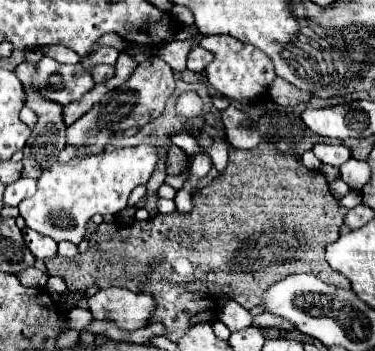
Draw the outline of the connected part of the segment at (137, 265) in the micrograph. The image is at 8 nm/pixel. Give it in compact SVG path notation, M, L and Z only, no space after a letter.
M263 143L263 145L255 147L255 149L235 149L235 147L229 147L229 163L227 163L225 171L221 175L217 175L207 187L199 189L193 195L193 209L189 213L179 213L179 211L173 211L173 213L167 213L167 215L159 213L159 215L155 215L149 221L135 221L135 223L129 223L129 225L101 223L93 231L93 235L89 239L89 249L85 253L77 253L75 257L53 257L53 259L47 259L45 265L47 265L49 275L57 275L57 277L61 277L67 283L69 291L85 291L87 287L97 283L101 289L103 287L123 287L123 289L129 289L133 293L147 293L157 303L157 309L155 309L155 313L153 313L153 317L149 319L147 325L161 323L161 325L165 325L167 333L185 331L189 327L189 317L193 317L193 315L197 315L201 311L207 311L207 309L221 309L227 299L239 301L245 309L257 307L261 303L261 295L263 295L265 287L269 287L271 283L275 283L275 281L279 281L279 279L283 279L283 277L287 277L291 273L313 273L319 279L323 279L325 283L331 283L331 285L341 287L341 289L349 289L349 281L341 273L333 271L329 267L329 263L325 261L325 257L323 257L325 247L339 239L339 227L343 225L345 211L347 209L341 209L337 199L329 193L327 179L325 179L325 175L321 171L305 169L299 159L295 159L291 155L285 155L285 153L279 153L273 143Z

